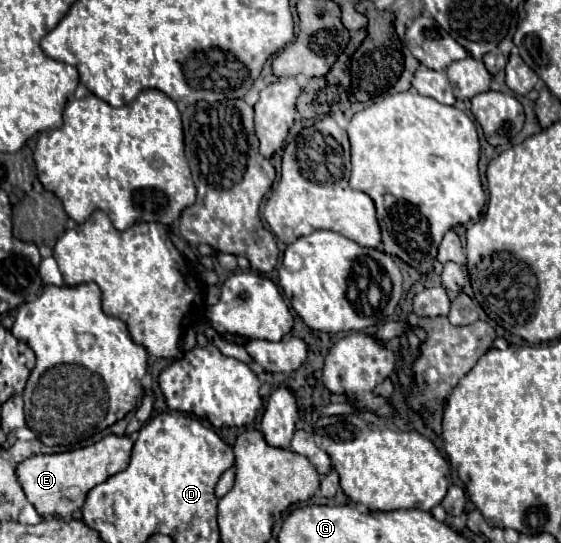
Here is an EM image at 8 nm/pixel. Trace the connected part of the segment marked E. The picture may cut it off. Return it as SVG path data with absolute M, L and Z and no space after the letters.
M108 435L102 441L76 451L28 457L24 459L24 463L18 463L16 477L26 493L26 499L34 505L38 515L66 517L72 515L76 509L82 509L86 495L92 487L124 471L130 463L130 453L132 453L132 441L128 437Z

